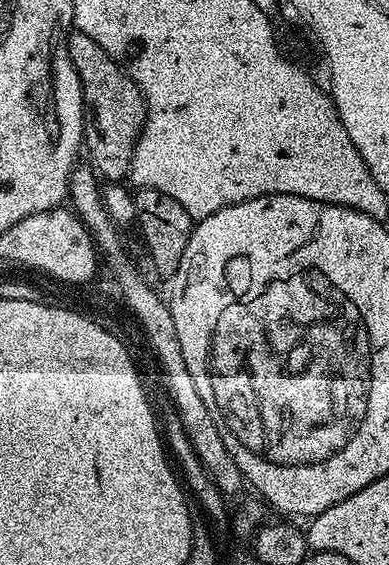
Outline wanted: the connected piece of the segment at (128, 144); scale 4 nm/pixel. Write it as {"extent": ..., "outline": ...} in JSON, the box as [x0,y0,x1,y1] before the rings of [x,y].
{"extent":[69,31,145,183],"outline":[[[74,31],[69,35],[69,50],[85,96],[87,124],[83,149],[86,154],[89,152],[88,164],[95,170],[98,178],[109,183],[124,182],[131,171],[135,147],[138,139],[141,138],[141,129],[145,125],[145,97],[141,93],[141,88],[132,81],[123,68],[122,62],[114,61],[109,57],[107,51],[103,51],[103,47],[95,43],[95,39]]]}

